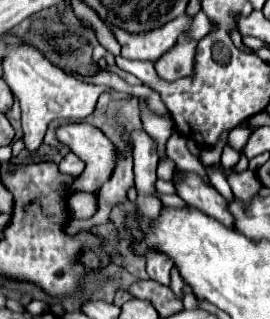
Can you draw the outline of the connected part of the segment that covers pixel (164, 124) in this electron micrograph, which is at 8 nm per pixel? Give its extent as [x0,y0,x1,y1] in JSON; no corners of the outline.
[138,99,174,157]

